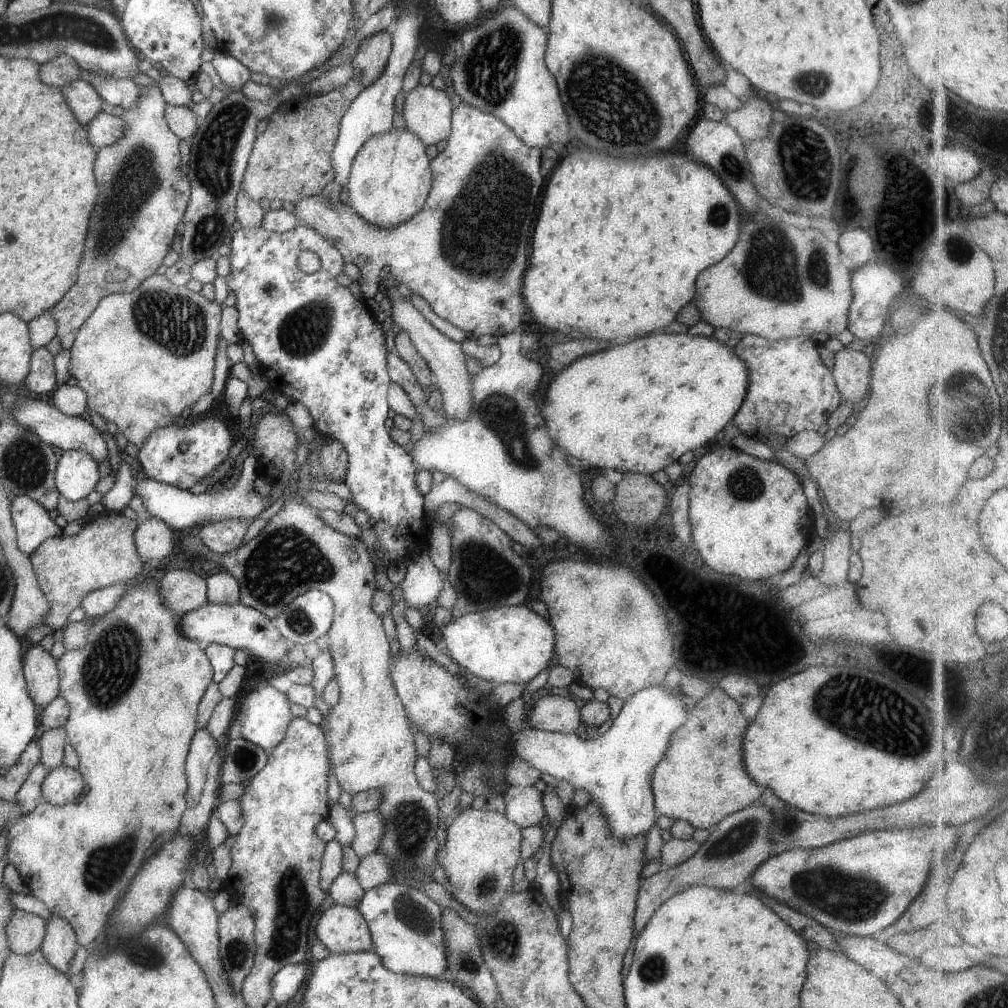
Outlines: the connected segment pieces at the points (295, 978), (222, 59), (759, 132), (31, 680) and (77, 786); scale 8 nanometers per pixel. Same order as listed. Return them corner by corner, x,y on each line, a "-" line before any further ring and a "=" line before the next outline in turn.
291,963
277,970
271,978
271,998
281,1004
294,997
305,978
307,968
303,963
=
219,48
213,50
213,58
210,62
221,82
231,90
231,93
241,91
243,84
249,80
250,70
=
753,96
745,100
739,110
724,114
722,120
734,128
735,132
746,142
765,138
772,121
773,111
774,109
765,99
=
38,643
24,644
24,678
28,693
37,706
47,706
58,694
56,662
=
62,764
50,769
41,782
41,801
47,804
69,804
83,792
85,779
77,769

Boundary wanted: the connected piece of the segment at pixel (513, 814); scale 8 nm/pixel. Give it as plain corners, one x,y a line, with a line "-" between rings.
509,785
502,794
505,818
520,827
539,825
545,816
541,794
533,786

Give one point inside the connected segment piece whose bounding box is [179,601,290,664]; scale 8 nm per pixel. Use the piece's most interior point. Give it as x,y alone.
238,626

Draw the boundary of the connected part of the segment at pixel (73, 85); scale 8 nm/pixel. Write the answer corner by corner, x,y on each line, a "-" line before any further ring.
79,79
65,84
60,89
65,104
82,127
86,127
95,114
107,109
104,101
89,82

